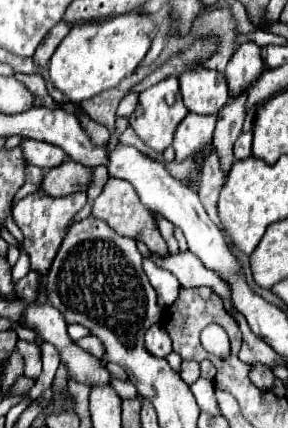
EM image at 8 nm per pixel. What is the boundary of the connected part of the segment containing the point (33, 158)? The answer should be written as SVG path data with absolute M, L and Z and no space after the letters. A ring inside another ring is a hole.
M22 139L20 147L24 151L26 161L30 165L36 165L36 167L42 167L42 169L52 169L52 167L58 167L66 161L66 153L56 145L44 145L40 141Z

